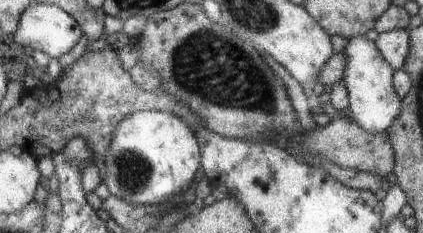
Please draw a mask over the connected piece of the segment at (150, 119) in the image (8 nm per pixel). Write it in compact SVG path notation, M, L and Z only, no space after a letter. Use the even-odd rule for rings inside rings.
M151 110L134 113L125 118L116 129L104 163L107 168L107 178L104 183L111 195L127 200L132 204L160 204L161 200L171 196L182 195L190 187L196 177L200 165L200 149L194 133L188 129L174 114Z

